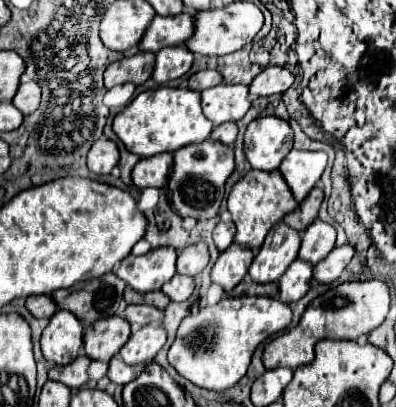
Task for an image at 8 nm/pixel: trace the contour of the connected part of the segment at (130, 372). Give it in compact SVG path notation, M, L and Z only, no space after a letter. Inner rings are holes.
M116 355L108 363L108 379L116 385L126 385L126 383L134 381L142 373L142 369L144 369L144 365L128 365Z

